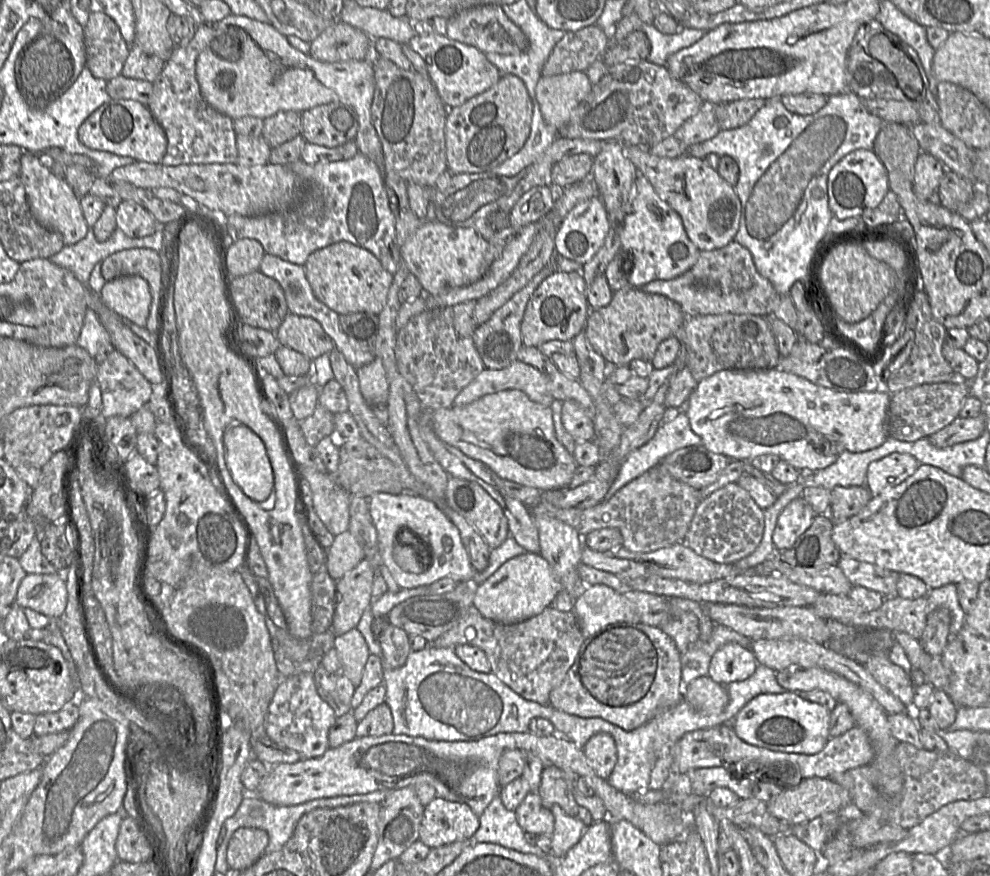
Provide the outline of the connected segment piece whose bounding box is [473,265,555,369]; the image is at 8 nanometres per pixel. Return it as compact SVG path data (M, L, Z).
M553 265L540 270L520 291L514 294L503 306L473 333L473 342L486 369L503 369L517 360L517 353L522 347L521 322L526 305L540 283L554 272Z

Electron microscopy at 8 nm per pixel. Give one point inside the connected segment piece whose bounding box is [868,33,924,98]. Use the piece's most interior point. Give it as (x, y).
(904, 69)

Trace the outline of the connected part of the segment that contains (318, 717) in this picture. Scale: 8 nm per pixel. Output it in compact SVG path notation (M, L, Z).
M302 673L283 679L277 687L265 717L265 735L279 746L296 751L302 758L317 758L329 748L328 732L335 720L334 710L317 693L314 674Z

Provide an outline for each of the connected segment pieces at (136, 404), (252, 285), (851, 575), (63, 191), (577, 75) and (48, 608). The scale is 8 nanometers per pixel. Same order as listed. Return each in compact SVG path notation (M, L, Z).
M114 350L104 362L98 364L96 381L102 392L101 415L105 419L113 416L131 417L149 402L152 395L152 384L138 368L118 350Z
M255 271L232 277L231 293L244 324L276 332L290 313L280 284Z
M842 556L837 564L853 586L861 586L879 592L885 597L897 596L900 573L882 569L876 565Z
M23 152L19 178L24 184L28 205L34 218L44 227L61 235L65 245L73 245L88 233L89 226L83 216L80 198L65 178L58 178L40 163L39 155Z
M584 71L542 76L535 87L535 98L545 122L554 127L557 137L569 123L576 108L593 89Z
M58 572L27 574L19 585L15 604L58 619L66 608L67 600L65 575Z

